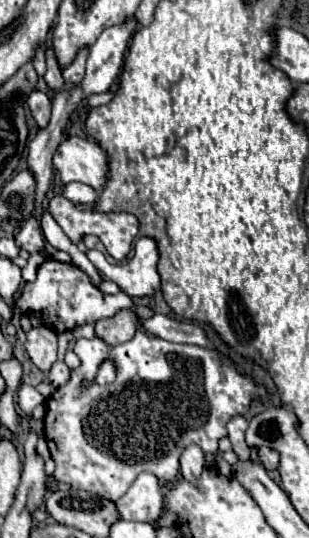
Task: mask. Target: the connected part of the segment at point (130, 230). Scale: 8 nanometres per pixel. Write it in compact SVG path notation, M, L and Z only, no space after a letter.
M56 195L56 203L50 203L48 205L48 213L54 217L54 221L62 227L62 231L68 235L68 239L72 243L78 243L82 241L84 235L98 235L100 241L104 243L106 251L122 261L126 259L126 255L130 253L132 249L132 241L134 237L138 235L138 219L130 213L98 213L98 211L80 211L74 207L74 203L70 203L68 199L64 199L62 195Z

